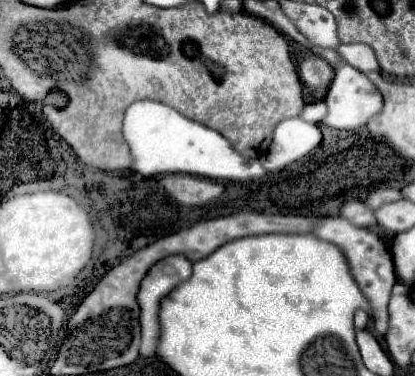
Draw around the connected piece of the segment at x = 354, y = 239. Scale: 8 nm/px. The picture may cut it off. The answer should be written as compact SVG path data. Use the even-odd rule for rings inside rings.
M339 216L337 218L325 218L323 222L319 222L315 226L313 234L321 240L337 244L343 250L359 288L369 298L369 304L371 304L371 310L373 310L375 330L379 334L385 334L387 332L387 302L389 302L389 296L391 296L391 288L397 282L395 272L393 272L393 256L391 256L391 252L385 244L385 240L379 234L375 234L373 230L351 226L351 222L347 222L345 218L339 218Z

